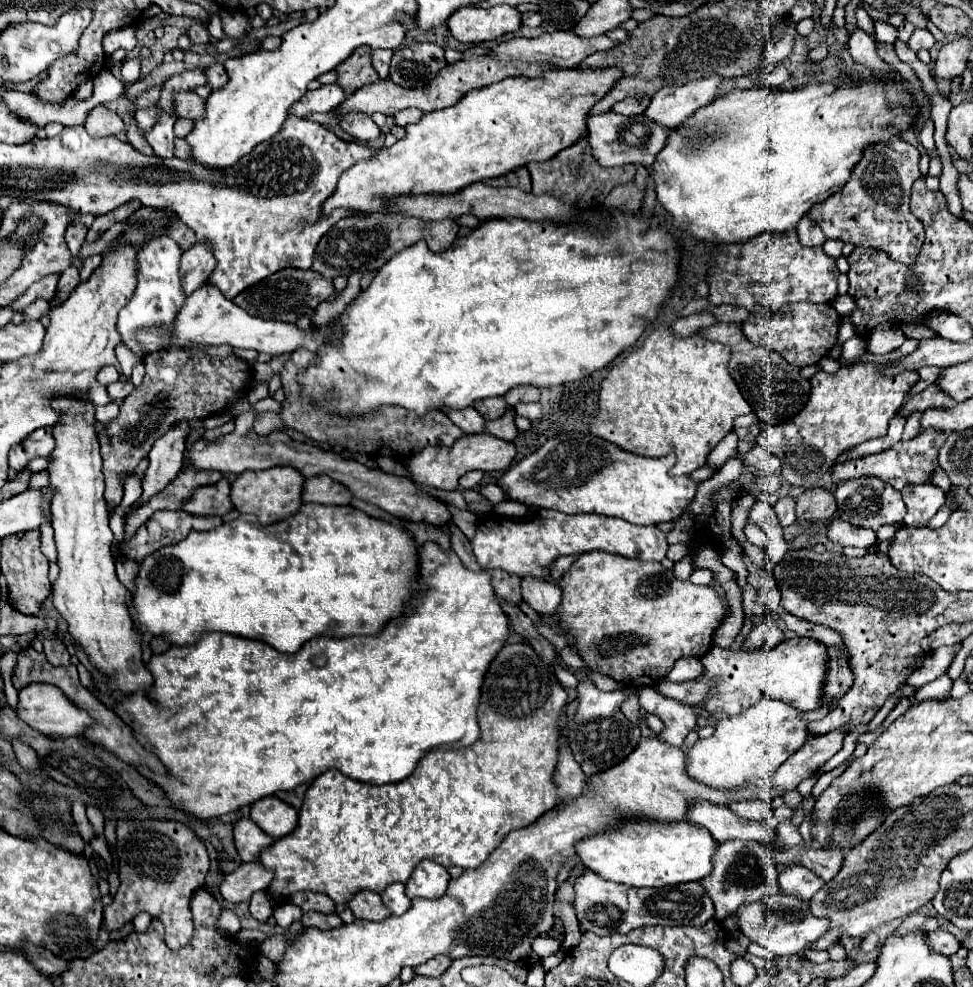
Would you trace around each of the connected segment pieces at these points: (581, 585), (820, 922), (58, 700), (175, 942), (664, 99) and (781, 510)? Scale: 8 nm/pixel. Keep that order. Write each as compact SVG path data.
M585 552L581 554L571 568L561 576L561 580L557 582L559 588L563 590L563 598L561 598L561 606L557 608L557 618L561 622L561 630L565 630L565 634L573 634L573 648L577 650L577 654L583 658L585 666L591 672L599 672L605 674L609 678L613 678L615 682L623 684L623 686L631 686L631 688L643 688L643 686L657 686L657 682L661 682L667 672L673 668L673 664L683 658L683 656L697 656L701 658L713 644L713 632L715 628L721 624L723 616L725 616L725 606L719 600L719 594L711 588L711 586L695 586L691 582L679 582L671 570L665 570L659 562L643 562L643 560L631 560L631 558L623 558L619 554L609 554L609 552Z
M779 892L775 896L765 896L763 902L743 904L735 912L735 918L737 918L737 928L751 942L765 946L775 956L791 956L791 954L807 952L809 944L815 942L829 926L829 922L825 922L825 918L815 918L801 898L789 896L783 892Z
M31 684L25 686L19 692L19 702L17 702L17 716L19 720L23 720L25 724L29 724L33 730L39 730L45 736L51 738L61 738L61 736L81 736L83 730L87 726L93 724L93 718L77 708L71 700L65 698L65 694L61 690L57 690L51 684Z
M117 820L117 854L119 854L119 890L113 898L113 902L105 908L105 926L107 932L119 930L125 922L133 920L141 910L147 910L153 918L159 918L165 924L165 940L167 946L177 950L189 944L193 938L193 922L191 922L191 910L189 902L197 888L205 884L205 876L209 870L209 856L203 846L203 842L195 836L195 832L181 824L171 820Z
M709 76L687 82L683 86L665 86L651 98L643 114L659 126L677 128L697 108L707 106L717 96L721 82L723 78Z
M781 498L775 510L781 526L789 526L795 522L795 498Z

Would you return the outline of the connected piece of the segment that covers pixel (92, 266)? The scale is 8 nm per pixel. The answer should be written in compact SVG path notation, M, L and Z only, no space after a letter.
M93 256L93 258L83 260L83 268L79 270L81 280L87 280L93 274L93 270L97 270L97 266L101 266L101 256Z

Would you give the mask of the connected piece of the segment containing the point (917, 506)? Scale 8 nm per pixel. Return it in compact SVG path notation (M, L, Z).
M929 482L909 484L905 486L905 490L901 490L901 494L907 506L907 516L905 516L907 526L925 526L925 522L931 516L935 516L945 502L945 492Z

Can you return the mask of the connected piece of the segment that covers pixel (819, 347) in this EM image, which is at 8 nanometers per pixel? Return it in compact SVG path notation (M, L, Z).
M795 302L783 306L775 314L757 314L747 318L741 326L745 338L753 344L767 346L769 350L781 354L789 364L805 368L815 364L819 358L827 356L827 352L837 344L837 334L841 326L841 316L831 304L813 304L813 302Z

